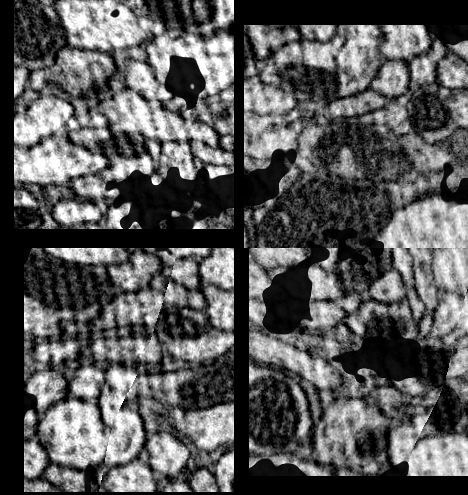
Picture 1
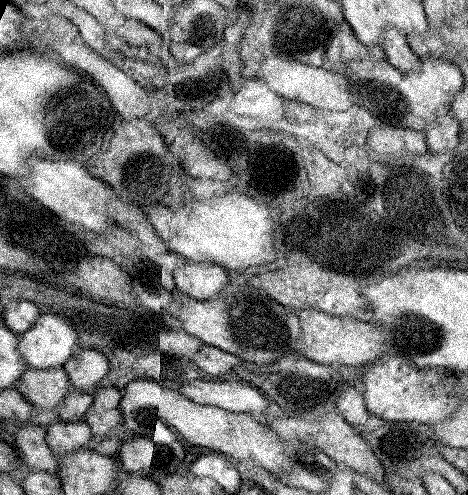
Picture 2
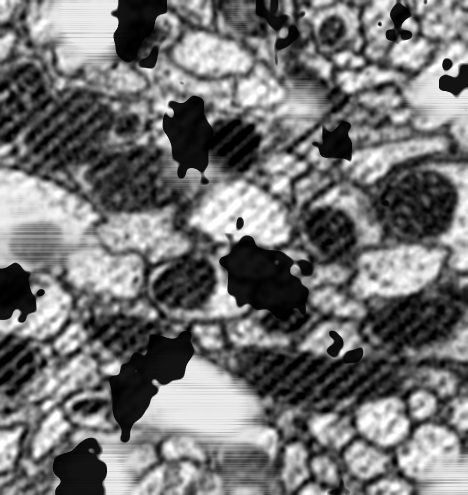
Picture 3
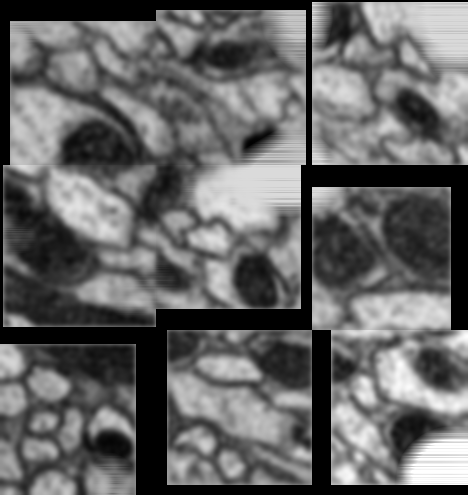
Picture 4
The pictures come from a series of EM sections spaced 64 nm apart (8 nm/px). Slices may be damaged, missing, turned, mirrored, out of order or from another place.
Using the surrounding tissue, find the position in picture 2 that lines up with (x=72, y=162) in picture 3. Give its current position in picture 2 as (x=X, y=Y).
(x=409, y=246)

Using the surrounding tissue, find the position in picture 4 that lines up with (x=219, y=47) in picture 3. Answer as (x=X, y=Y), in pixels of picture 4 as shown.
(x=324, y=71)

